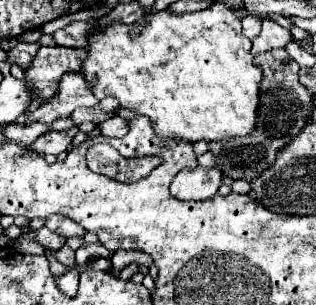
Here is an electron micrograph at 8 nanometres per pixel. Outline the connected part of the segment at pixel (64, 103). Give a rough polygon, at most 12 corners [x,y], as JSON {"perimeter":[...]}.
{"perimeter":[[83,71],[65,73],[57,95],[17,123],[49,125],[75,107],[97,105]]}

